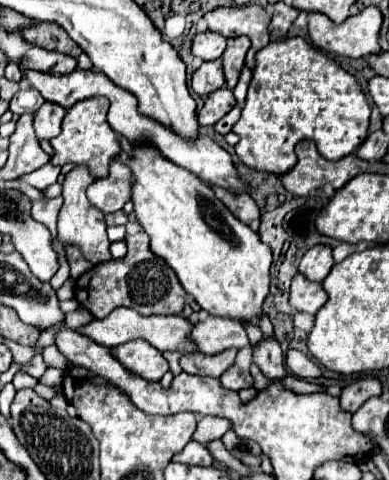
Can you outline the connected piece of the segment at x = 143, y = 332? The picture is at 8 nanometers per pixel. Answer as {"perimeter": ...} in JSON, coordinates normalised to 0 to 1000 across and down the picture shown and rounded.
{"perimeter":[[[298,642],[288,646],[288,654],[267,667],[237,667],[226,679],[206,683],[211,696],[221,696],[226,704],[237,704],[242,713],[293,725],[308,721],[319,713],[334,708],[375,708],[380,717],[391,717],[396,725],[406,725],[411,733],[427,729],[458,729],[458,733],[499,733],[499,717],[488,717],[483,696],[494,688],[494,675],[473,663],[473,658],[365,658],[334,642]]]}

